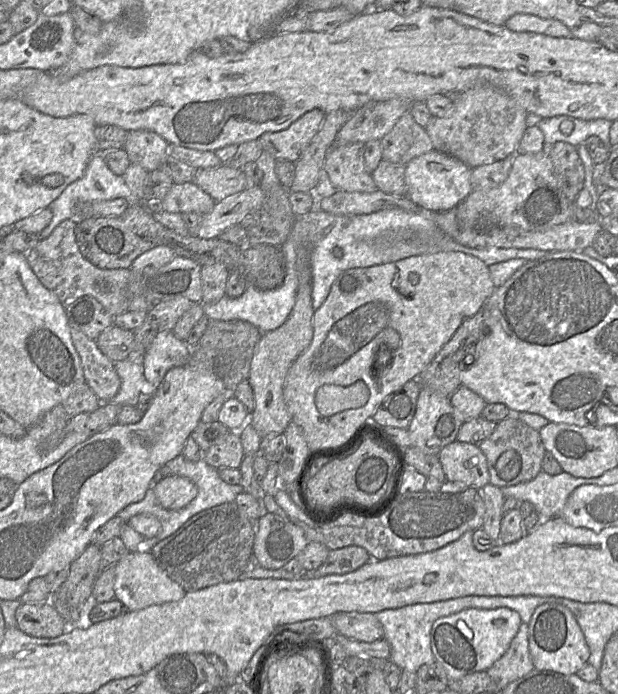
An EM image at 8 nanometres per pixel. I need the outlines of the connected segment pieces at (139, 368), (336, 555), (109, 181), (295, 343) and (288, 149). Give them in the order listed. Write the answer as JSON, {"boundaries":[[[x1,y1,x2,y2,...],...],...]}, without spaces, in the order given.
{"boundaries":[[[127,359,114,361,113,364,121,380,121,385,117,394,110,401,101,401,101,403,111,402,119,406,135,405,142,389,146,387,147,384,147,380,144,376,143,364,141,363,140,360,127,360]],[[359,546,330,550,325,562,316,569,306,571,301,579,317,579,327,575,353,572,370,561,369,553]],[[94,153,88,162,84,175,69,184,63,192,48,206,52,212,49,224,39,233,39,241,48,237,54,228,64,220,78,219,77,205,93,201,113,200,124,198,130,205,141,205,139,199,133,195,122,175,113,173,104,161,103,154]],[[308,242,296,245,296,270,298,288,295,305,287,320,277,329,263,333,255,347,250,365,248,382,255,400,255,407,247,423,250,423,261,437,281,434,292,421,283,397,283,385,286,375,298,356,309,346,313,337,312,318,315,310,312,306,311,247]],[[312,109,284,130,262,134,259,140,263,150,275,159,296,162,321,128,325,116,322,110]]]}

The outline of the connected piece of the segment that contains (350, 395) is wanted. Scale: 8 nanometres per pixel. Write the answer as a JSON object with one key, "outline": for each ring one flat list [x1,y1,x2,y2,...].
{"outline":[[362,381,350,386,325,384,315,394,315,405,324,416,363,406,369,398,369,389]]}

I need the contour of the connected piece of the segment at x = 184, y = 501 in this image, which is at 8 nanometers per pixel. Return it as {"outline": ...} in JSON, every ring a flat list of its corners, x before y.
{"outline":[[167,476,154,485,157,503,168,510,179,510,192,502,197,494,196,484,183,476]]}

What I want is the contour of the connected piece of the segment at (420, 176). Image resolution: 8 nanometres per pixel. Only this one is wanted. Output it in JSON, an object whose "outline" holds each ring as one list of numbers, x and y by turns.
{"outline":[[433,149,413,158,405,165,406,195,423,210,451,210,472,191,471,169,459,159]]}

